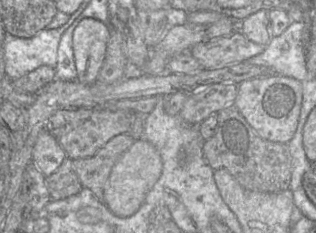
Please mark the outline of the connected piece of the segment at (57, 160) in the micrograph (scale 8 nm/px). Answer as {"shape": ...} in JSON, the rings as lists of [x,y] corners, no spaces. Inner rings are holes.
{"shape":[[[44,128],[33,147],[31,164],[48,176],[55,172],[66,158],[67,155],[56,138]]]}

